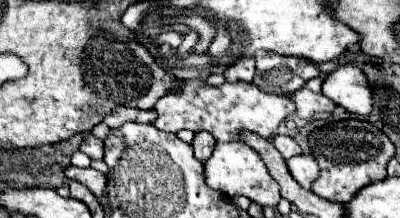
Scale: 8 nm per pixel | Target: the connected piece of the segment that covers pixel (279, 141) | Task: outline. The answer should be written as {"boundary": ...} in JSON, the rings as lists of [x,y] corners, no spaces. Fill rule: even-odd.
{"boundary":[[[273,136],[273,146],[283,154],[285,160],[289,160],[291,156],[299,156],[301,154],[301,148],[299,144],[291,138],[291,136]]]}

